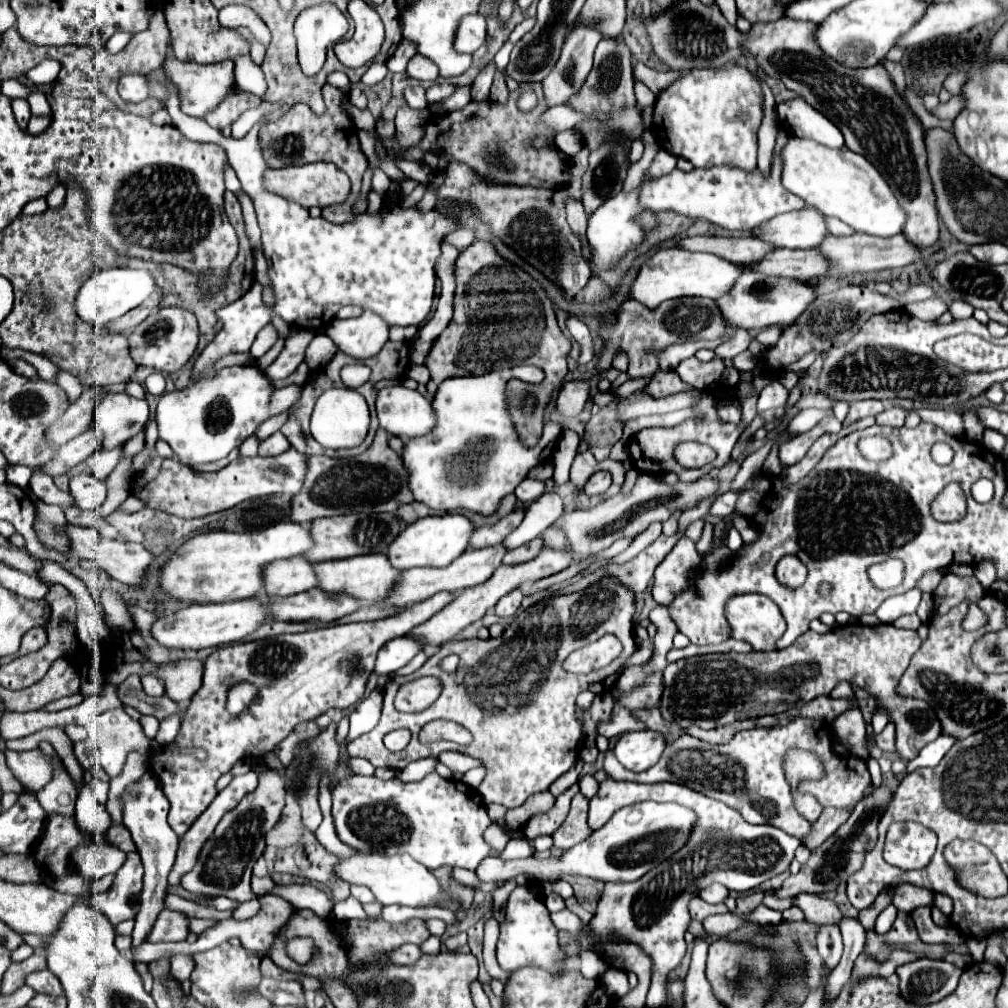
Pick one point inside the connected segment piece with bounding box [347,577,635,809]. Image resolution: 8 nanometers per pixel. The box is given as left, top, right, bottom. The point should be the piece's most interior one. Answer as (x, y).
(513, 694)

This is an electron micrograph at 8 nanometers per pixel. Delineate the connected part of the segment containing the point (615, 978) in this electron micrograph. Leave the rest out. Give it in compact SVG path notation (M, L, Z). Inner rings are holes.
M607 969L601 975L601 985L609 997L623 997L627 995L627 973L617 969Z

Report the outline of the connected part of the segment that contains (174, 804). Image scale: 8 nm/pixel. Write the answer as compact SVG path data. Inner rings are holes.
M437 593L431 599L409 605L397 615L381 621L333 625L295 635L217 647L205 659L203 687L191 697L179 735L175 737L177 747L203 749L207 759L199 761L179 749L161 749L153 753L153 757L149 755L149 771L157 775L161 787L165 783L165 797L171 803L169 825L173 831L181 837L193 825L193 821L215 799L217 779L237 761L271 753L301 721L317 719L331 707L347 709L361 701L381 645L391 637L401 637L413 627L425 623L451 599L451 593ZM239 683L253 683L257 687L257 695L245 711L231 715L225 709L227 693Z

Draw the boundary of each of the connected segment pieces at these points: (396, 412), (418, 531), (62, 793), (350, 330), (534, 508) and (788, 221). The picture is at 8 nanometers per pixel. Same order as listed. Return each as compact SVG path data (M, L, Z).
M403 385L383 387L377 393L375 405L381 427L401 439L425 435L435 423L431 403L419 391Z
M457 513L441 515L441 517L423 517L397 535L397 539L387 549L387 559L395 569L411 569L411 567L445 567L457 555L461 555L469 547L469 539L475 531L475 525Z
M55 763L53 779L37 793L37 799L41 807L51 815L53 811L61 815L73 815L75 813L75 797L77 797L77 785L67 773L67 769L61 763Z
M363 311L363 315L355 319L335 319L327 327L327 335L335 341L339 351L363 361L363 359L375 357L377 351L381 351L381 347L389 339L389 325L379 315L373 315L373 311Z
M545 491L539 499L535 499L527 507L523 523L511 535L507 535L503 545L507 547L507 551L513 551L521 543L529 543L529 539L539 537L551 523L555 523L561 513L563 513L561 497L555 491Z
M813 207L781 213L751 231L751 237L785 249L813 249L825 235L827 227L823 223L823 215Z

